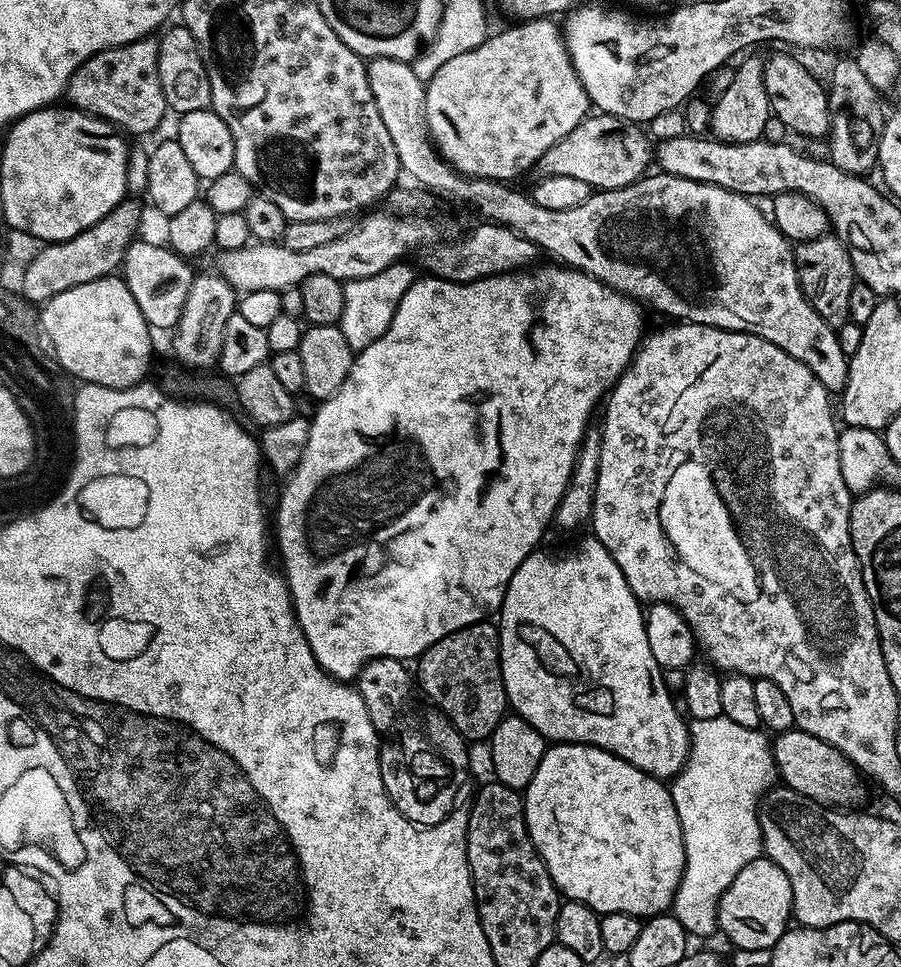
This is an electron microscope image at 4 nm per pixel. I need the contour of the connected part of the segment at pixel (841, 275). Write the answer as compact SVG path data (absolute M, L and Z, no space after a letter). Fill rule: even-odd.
M825 234L797 243L794 248L796 254L796 273L798 282L802 286L804 296L818 310L818 318L826 322L831 328L840 329L849 323L850 290L857 284L856 271L850 262L848 248L835 234Z

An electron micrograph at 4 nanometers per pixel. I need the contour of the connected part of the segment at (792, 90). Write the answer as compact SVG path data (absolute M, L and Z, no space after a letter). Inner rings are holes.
M784 52L774 53L764 60L764 81L771 115L781 120L789 133L822 138L829 135L831 113L828 109L828 93L825 85L816 81L815 74L802 61Z

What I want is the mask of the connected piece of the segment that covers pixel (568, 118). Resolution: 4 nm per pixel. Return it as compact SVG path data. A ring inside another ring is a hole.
M545 18L542 20L526 20L517 23L516 28L504 28L501 32L493 31L488 39L482 42L482 46L474 46L474 50L466 50L466 54L458 54L450 58L450 62L445 62L426 82L424 89L424 120L428 124L428 135L432 137L432 143L436 145L436 151L448 161L452 167L456 168L463 176L477 176L483 180L503 180L505 182L515 181L515 176L523 174L527 168L531 169L574 126L578 126L590 112L590 101L578 74L572 65L572 59L568 53L568 47L564 45L564 34L561 25L555 19Z

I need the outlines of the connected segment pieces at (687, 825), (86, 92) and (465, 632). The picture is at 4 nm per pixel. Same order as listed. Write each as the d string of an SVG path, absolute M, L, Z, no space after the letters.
M725 716L691 721L688 757L684 763L684 769L674 777L670 784L672 797L674 798L674 810L678 810L678 822L682 822L682 842L684 843L684 869L682 870L682 878L678 882L678 890L672 899L670 912L671 915L678 918L678 922L682 922L682 926L688 931L689 937L696 938L696 936L717 935L720 927L718 910L720 909L722 894L726 894L730 882L734 882L734 878L738 878L738 874L742 870L746 870L747 867L750 866L750 862L761 859L764 843L762 842L762 830L760 829L760 814L758 809L760 801L764 799L764 793L773 787L773 785L777 783L777 780L778 773L776 771L776 763L772 757L772 740L769 739L760 728L738 726L736 723L730 722L730 718L726 718Z
M145 38L94 54L74 70L66 89L67 103L80 112L109 120L120 130L154 131L163 122L164 112L169 111L158 78L159 45L159 39Z
M481 622L479 624L471 624L466 626L462 630L458 630L454 634L450 634L446 638L442 638L438 642L434 642L434 646L430 646L425 650L420 657L418 657L418 665L420 664L420 680L418 676L418 684L424 687L424 692L433 700L435 707L439 711L443 712L448 717L448 723L452 724L456 731L469 742L475 742L475 740L487 741L491 737L492 732L498 725L504 720L506 713L509 711L510 705L508 703L508 695L504 689L504 679L502 678L502 670L500 669L500 630L495 623Z

